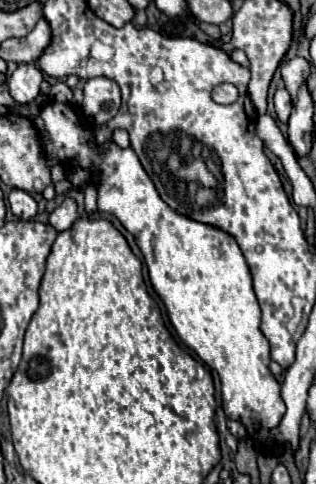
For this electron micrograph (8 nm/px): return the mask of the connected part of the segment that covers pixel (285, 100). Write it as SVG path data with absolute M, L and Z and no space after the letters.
M278 88L274 94L274 110L280 122L288 122L290 110L292 110L292 100L290 94L286 94L286 88Z

